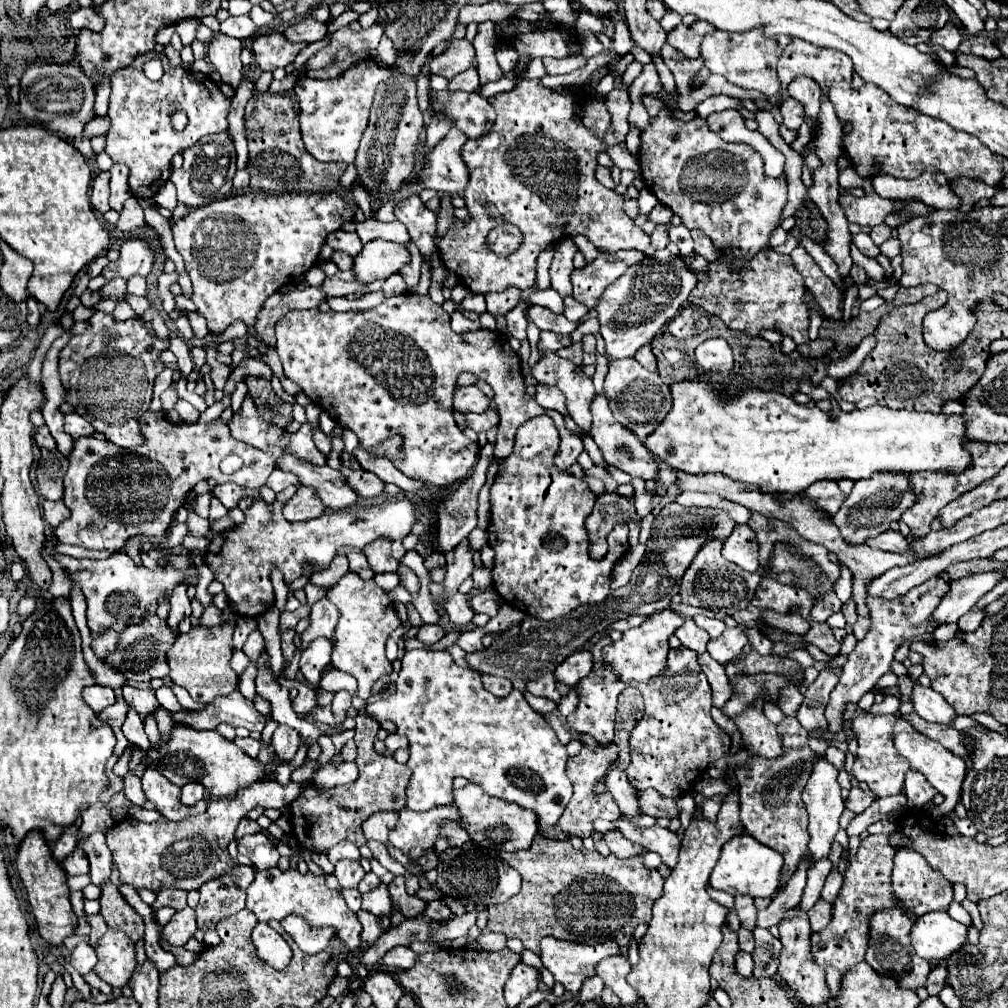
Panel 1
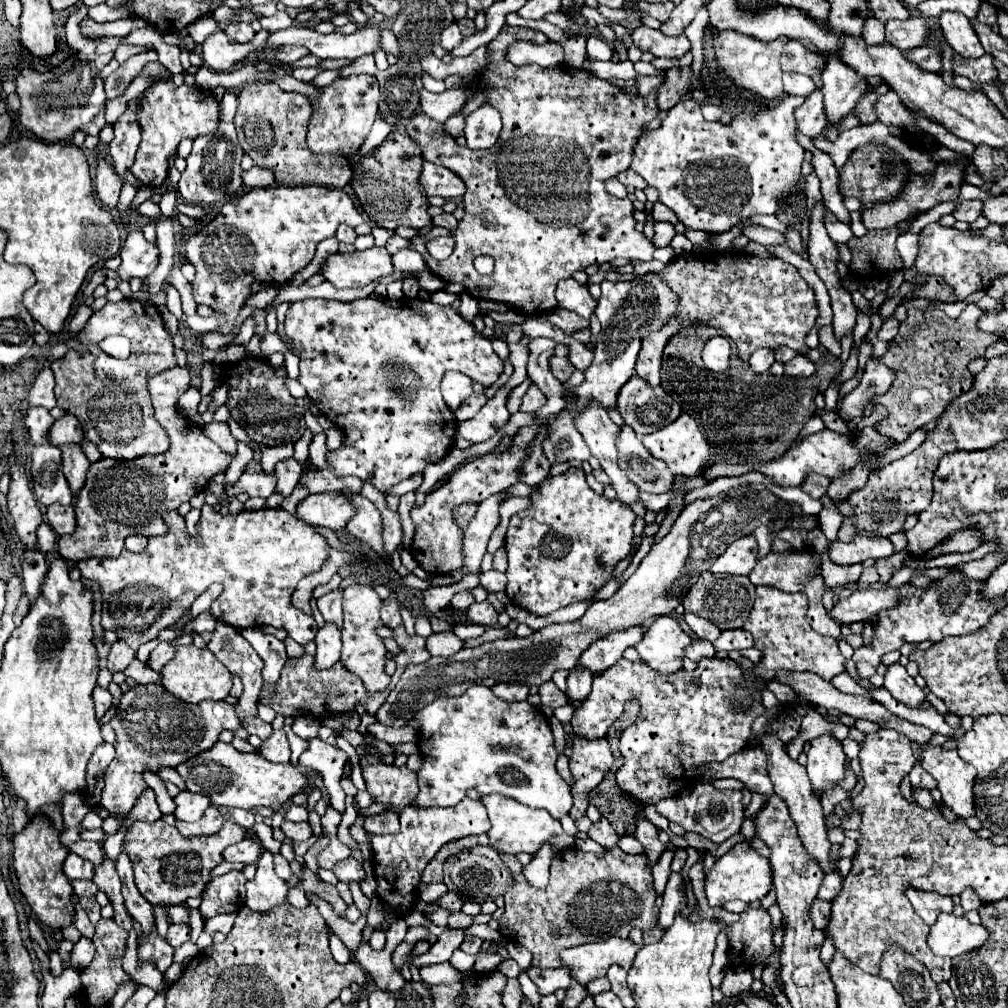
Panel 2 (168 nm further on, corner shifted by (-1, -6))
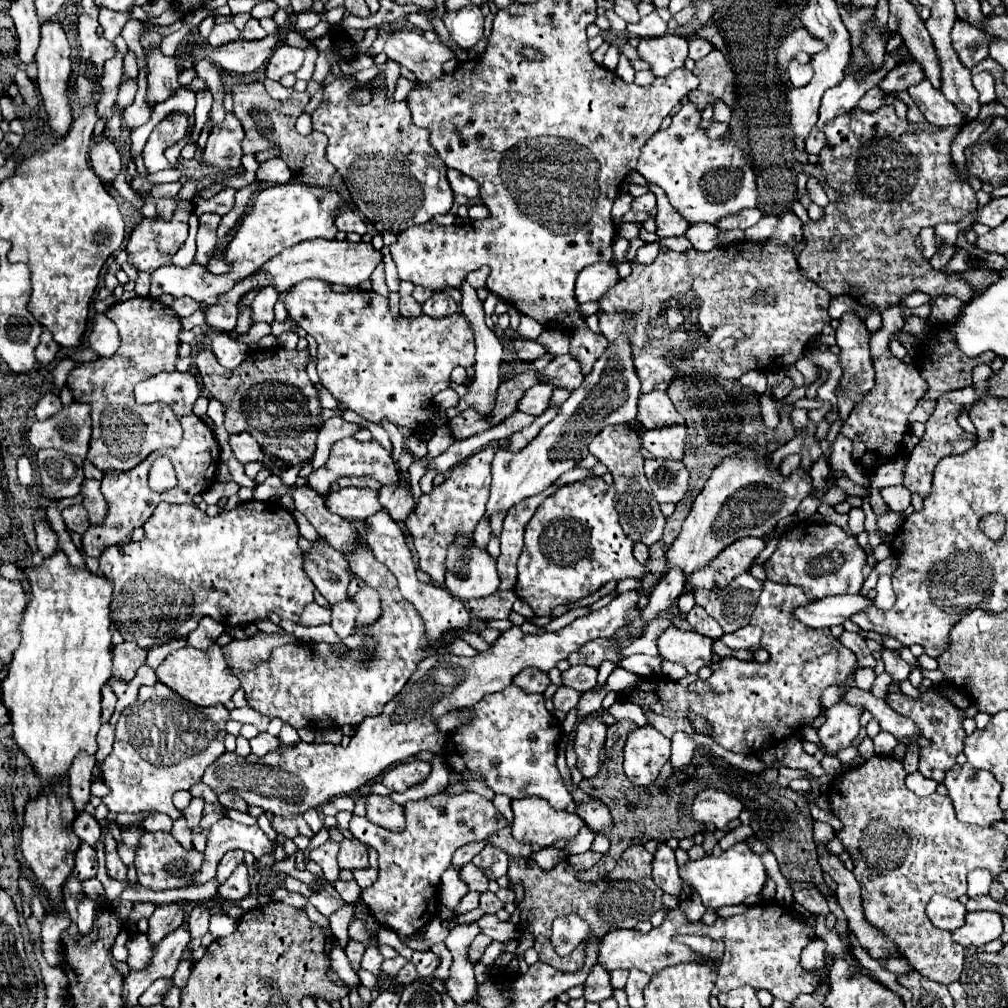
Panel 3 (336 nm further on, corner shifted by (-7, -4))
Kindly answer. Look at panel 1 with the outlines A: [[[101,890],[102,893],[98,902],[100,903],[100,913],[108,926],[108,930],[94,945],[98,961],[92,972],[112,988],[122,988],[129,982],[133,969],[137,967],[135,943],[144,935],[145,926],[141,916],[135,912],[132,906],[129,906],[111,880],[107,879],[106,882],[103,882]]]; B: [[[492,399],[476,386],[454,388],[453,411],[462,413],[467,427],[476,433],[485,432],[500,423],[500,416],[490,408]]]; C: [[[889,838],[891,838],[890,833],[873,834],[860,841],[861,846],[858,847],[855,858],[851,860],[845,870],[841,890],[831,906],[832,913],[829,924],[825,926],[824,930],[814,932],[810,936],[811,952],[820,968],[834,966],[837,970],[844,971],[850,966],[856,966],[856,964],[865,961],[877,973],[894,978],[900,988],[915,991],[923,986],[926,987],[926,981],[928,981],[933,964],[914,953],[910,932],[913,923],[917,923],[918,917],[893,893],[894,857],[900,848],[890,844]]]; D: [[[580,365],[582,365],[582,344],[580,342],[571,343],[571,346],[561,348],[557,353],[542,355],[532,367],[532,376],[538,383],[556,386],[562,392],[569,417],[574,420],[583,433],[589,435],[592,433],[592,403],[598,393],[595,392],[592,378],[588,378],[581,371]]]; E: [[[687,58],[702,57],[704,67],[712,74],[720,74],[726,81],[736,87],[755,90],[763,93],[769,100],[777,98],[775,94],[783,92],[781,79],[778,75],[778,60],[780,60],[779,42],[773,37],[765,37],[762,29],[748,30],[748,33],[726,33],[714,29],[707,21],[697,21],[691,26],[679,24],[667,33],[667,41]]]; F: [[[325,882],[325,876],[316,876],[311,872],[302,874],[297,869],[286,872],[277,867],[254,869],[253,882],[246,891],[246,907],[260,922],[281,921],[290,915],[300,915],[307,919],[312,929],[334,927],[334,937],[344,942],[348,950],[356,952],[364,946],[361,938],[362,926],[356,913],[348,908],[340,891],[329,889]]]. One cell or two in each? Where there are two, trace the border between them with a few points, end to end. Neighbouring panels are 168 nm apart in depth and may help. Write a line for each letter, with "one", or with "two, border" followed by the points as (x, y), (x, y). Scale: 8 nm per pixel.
A: two, border (108, 928), (123, 930), (135, 942)
B: two, border (489, 408), (485, 411), (462, 413)
C: two, border (912, 923), (898, 908), (880, 909), (869, 922), (867, 949), (864, 953), (864, 960)
D: two, border (555, 353), (567, 359), (579, 366)
E: two, border (714, 30), (708, 32), (703, 37), (699, 47), (700, 56)
F: one

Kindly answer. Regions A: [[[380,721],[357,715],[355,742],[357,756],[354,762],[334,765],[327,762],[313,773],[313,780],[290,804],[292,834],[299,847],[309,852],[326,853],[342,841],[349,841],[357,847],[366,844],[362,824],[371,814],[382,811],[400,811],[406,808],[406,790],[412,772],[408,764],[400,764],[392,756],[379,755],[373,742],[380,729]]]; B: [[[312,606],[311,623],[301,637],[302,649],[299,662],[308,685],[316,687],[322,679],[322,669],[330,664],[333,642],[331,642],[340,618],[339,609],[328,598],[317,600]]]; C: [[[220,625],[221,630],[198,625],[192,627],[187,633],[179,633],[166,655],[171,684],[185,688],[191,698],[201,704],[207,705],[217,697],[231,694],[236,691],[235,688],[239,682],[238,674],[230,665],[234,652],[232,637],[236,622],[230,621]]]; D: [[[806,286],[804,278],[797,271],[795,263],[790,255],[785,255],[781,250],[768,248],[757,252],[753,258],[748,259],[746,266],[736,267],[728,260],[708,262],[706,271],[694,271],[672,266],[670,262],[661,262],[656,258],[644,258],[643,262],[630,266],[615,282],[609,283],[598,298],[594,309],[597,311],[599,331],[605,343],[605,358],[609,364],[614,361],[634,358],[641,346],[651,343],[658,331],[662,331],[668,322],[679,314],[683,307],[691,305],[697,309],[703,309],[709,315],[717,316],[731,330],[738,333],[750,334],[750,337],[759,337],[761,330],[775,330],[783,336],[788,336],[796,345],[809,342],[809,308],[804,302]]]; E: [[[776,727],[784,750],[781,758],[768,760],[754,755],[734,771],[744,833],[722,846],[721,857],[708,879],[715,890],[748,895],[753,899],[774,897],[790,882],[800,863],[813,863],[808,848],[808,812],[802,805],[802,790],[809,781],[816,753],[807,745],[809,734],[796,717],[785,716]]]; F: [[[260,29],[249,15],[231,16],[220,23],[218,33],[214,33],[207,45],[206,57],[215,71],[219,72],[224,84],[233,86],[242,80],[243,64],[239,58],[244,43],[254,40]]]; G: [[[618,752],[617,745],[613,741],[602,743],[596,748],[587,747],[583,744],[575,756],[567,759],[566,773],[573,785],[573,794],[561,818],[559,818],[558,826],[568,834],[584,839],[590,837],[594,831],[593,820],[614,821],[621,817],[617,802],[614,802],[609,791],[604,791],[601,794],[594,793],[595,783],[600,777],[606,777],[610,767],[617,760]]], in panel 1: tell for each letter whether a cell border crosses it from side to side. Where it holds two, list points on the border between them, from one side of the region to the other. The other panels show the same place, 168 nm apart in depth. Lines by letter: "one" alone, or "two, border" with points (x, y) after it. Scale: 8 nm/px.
A: two, border (355, 761), (358, 775), (350, 783), (328, 789), (320, 789), (316, 785), (311, 784)
B: two, border (331, 638), (315, 637), (304, 650)
C: one
D: two, border (694, 271), (696, 283), (690, 290), (686, 299), (687, 303)
E: two, border (744, 833), (752, 835), (781, 855), (783, 862), (778, 876), (780, 888)
F: two, border (219, 31), (231, 37), (236, 37), (243, 43)
G: one

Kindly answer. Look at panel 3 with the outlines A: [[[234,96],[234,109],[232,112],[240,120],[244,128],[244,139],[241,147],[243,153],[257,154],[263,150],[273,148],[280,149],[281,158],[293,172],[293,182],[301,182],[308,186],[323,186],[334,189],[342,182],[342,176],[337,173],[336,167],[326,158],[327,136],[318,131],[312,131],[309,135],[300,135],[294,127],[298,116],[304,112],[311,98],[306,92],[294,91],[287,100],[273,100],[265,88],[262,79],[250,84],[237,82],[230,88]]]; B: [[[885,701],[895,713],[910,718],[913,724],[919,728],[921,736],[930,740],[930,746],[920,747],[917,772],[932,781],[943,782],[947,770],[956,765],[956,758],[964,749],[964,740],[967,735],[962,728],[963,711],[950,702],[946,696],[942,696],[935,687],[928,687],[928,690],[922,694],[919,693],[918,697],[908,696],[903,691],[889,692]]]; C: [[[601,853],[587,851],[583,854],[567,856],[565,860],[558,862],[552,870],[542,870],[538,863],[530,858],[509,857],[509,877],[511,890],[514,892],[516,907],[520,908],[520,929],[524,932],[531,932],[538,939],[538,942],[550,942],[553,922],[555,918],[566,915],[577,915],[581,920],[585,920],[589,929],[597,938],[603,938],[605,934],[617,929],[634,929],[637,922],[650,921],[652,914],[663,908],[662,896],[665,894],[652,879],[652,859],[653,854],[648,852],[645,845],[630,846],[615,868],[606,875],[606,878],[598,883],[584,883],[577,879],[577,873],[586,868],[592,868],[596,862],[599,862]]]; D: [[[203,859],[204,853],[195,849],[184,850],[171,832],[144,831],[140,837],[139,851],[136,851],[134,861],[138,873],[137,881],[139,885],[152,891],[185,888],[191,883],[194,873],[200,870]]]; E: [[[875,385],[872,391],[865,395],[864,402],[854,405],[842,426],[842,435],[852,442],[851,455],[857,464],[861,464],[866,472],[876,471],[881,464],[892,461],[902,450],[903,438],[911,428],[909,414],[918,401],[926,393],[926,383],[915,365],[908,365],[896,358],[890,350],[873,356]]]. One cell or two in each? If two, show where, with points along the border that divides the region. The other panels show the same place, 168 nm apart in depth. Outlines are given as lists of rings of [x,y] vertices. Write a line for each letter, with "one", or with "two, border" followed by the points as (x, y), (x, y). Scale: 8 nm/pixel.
A: one
B: one
C: one
D: one
E: one

